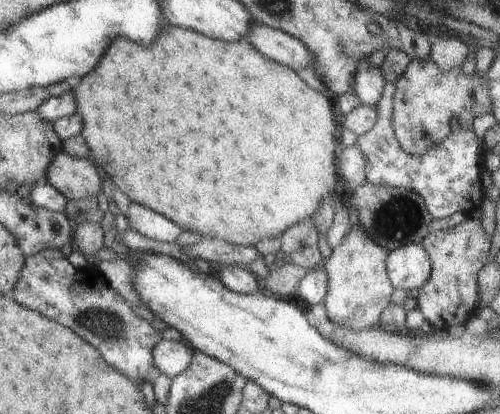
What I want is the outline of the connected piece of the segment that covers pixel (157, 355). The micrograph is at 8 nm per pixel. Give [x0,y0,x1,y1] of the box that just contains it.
[151,339,192,378]

